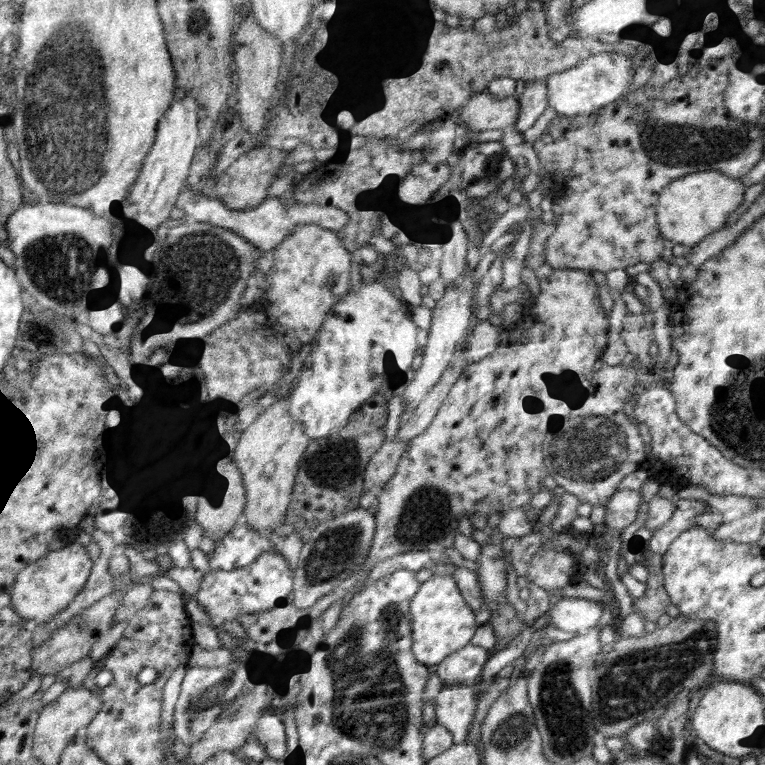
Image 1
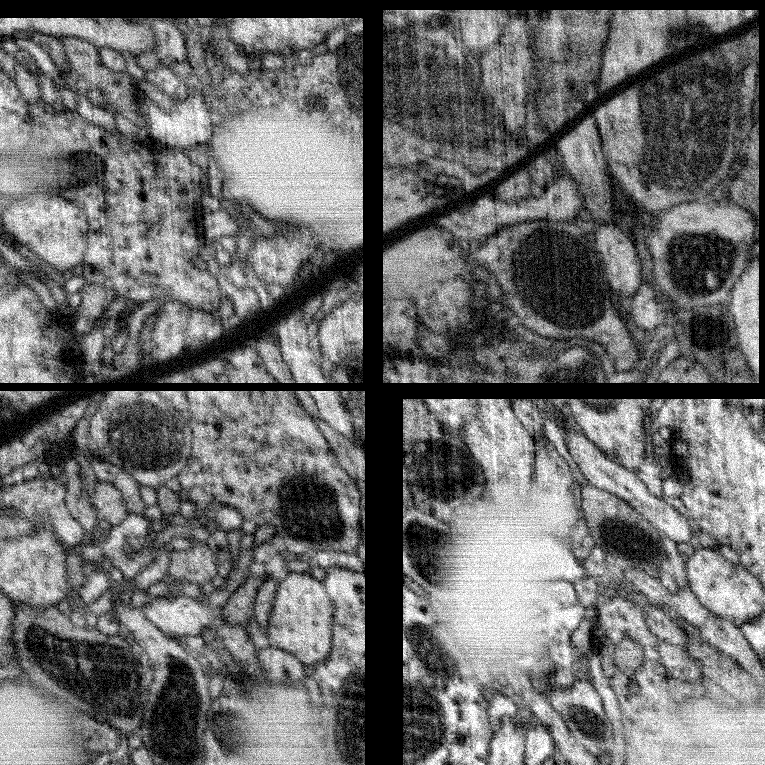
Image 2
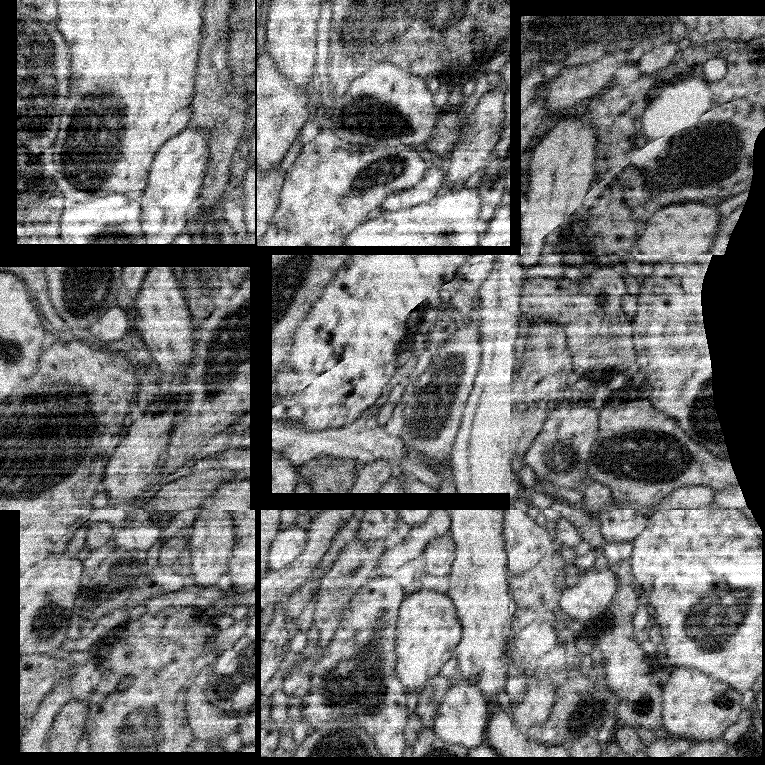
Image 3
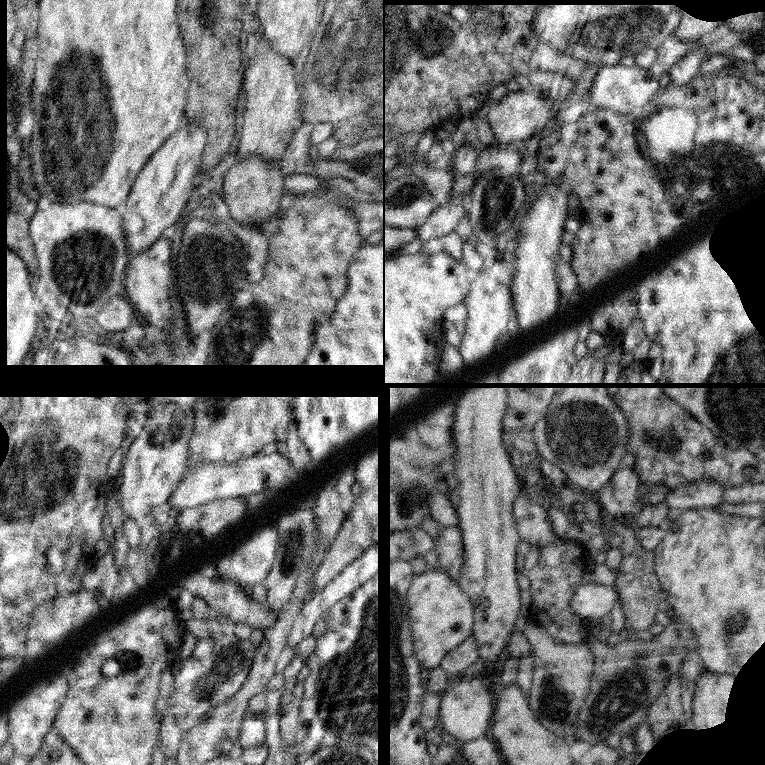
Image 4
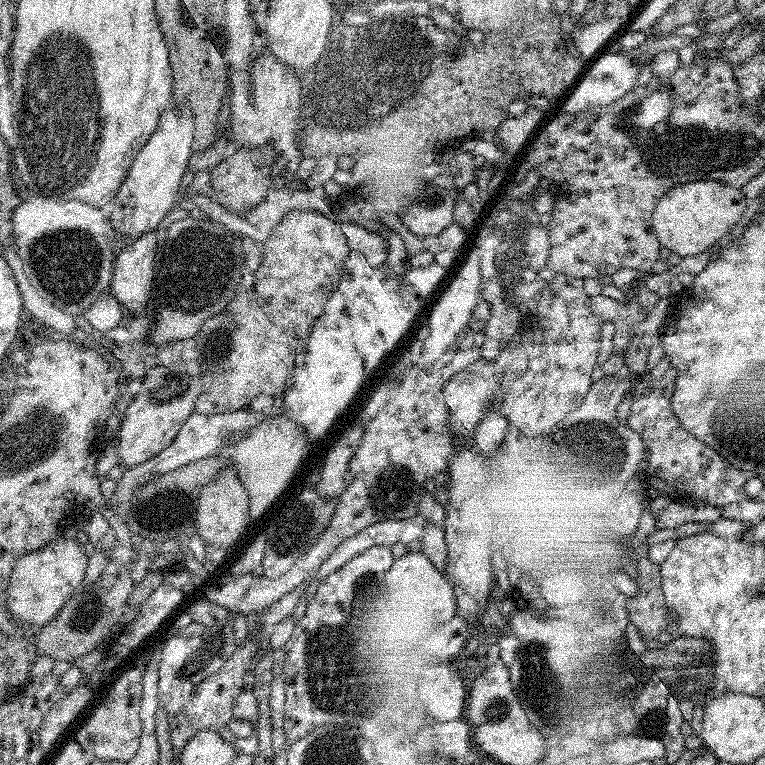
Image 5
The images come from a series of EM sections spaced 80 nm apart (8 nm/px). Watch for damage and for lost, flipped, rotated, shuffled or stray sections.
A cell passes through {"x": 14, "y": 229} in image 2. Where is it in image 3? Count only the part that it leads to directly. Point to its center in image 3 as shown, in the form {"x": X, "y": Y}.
{"x": 678, "y": 235}

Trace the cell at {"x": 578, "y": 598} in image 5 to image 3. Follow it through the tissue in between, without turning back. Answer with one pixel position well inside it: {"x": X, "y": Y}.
{"x": 590, "y": 598}

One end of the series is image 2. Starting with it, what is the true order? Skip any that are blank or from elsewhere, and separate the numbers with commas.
2, 1, 5, 4, 3

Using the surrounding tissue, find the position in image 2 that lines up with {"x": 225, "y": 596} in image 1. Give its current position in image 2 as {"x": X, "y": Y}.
{"x": 555, "y": 606}

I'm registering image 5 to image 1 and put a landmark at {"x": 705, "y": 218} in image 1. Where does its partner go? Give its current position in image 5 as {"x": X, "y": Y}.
{"x": 708, "y": 227}

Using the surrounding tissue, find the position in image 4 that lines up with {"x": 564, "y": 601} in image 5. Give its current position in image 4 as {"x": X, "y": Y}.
{"x": 582, "y": 617}

